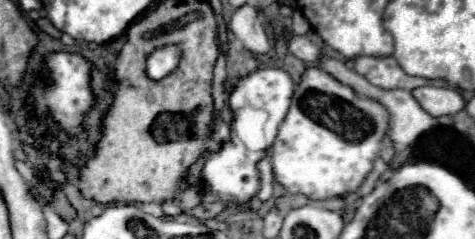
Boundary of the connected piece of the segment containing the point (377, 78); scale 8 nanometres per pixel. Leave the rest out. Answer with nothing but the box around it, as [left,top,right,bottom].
[354,56,426,90]

